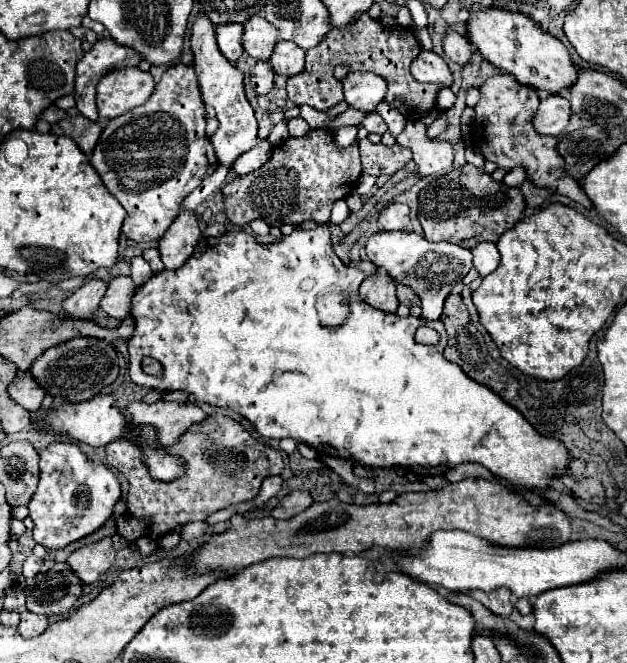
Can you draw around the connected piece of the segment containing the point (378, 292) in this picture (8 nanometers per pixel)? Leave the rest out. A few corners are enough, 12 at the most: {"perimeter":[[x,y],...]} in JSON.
{"perimeter":[[385,273],[361,283],[359,295],[367,305],[395,313],[399,301],[395,283]]}

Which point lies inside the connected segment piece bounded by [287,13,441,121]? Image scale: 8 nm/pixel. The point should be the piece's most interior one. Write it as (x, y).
(367, 45)

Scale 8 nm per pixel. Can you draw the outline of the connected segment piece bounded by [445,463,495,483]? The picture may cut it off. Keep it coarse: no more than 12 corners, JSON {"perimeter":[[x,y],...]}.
{"perimeter":[[463,463],[449,469],[445,479],[451,483],[467,477],[483,477],[495,481],[495,477],[483,465]]}

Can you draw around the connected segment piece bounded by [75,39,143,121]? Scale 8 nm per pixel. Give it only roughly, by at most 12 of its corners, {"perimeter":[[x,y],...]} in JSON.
{"perimeter":[[99,39],[77,63],[79,113],[99,121],[95,87],[113,69],[137,67],[141,53]]}

